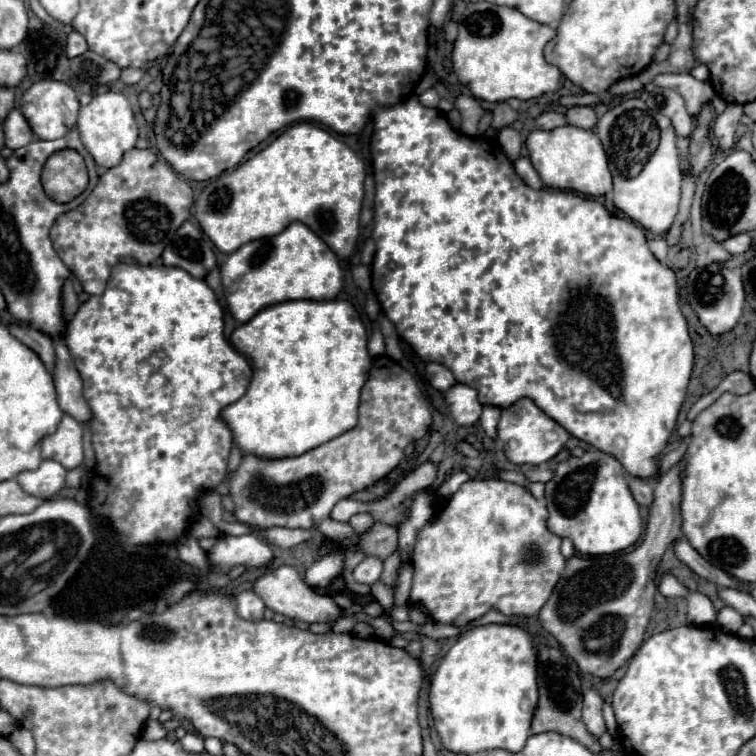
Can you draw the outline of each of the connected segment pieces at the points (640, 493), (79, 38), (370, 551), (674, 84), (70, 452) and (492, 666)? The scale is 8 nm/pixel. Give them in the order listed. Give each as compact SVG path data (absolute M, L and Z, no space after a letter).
M629 479L629 489L635 497L635 501L639 505L647 505L651 507L653 503L653 481L645 481L645 479Z
M71 31L69 37L67 37L67 57L73 59L77 55L83 55L87 51L87 41L83 35L79 35L77 31Z
M375 523L360 535L358 547L368 556L385 560L398 548L398 530L384 523Z
M667 73L667 75L657 75L653 79L655 85L659 87L669 87L673 91L677 91L683 99L685 99L685 107L691 115L697 115L701 105L705 101L711 101L711 97L715 95L713 87L707 83L707 81L697 81L695 77L687 75L687 73Z
M63 415L57 431L41 441L41 457L61 463L65 469L83 465L83 429L71 415Z
M479 625L459 635L431 677L429 711L445 749L477 755L489 749L517 753L531 735L531 719L537 707L537 641L531 633L513 625Z

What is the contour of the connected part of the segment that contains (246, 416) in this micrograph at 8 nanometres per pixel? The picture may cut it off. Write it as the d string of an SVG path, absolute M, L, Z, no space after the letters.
M333 299L271 305L259 311L251 321L239 325L231 333L231 345L253 365L247 393L221 413L221 419L233 433L233 443L243 455L261 455L261 459L303 455L357 425L359 395L369 377L371 357L367 351L367 331L351 303Z

